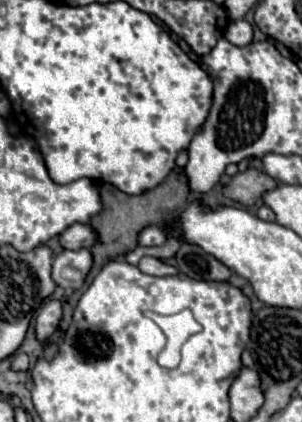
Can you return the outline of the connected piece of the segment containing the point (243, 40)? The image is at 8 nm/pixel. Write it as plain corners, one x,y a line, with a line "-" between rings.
233,20
225,30
225,38
235,46
247,46
253,40
253,28
247,20

